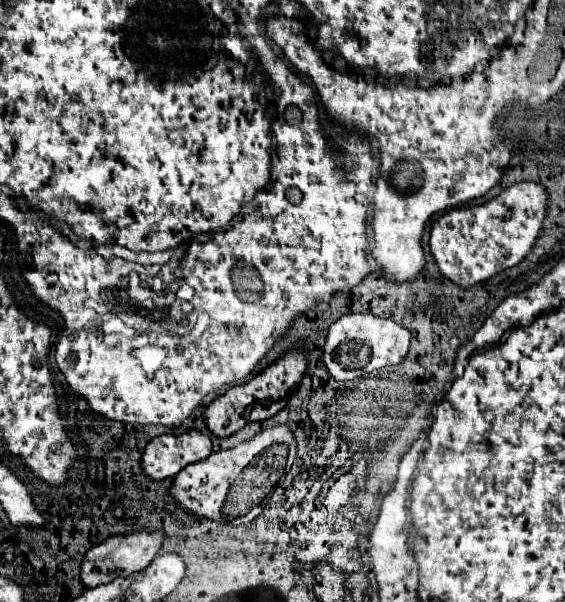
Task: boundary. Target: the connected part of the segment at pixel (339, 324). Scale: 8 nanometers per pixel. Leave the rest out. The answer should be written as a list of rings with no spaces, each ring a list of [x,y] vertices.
[[[362,313],[342,315],[338,321],[330,325],[324,347],[324,365],[336,381],[356,379],[384,365],[398,365],[400,361],[404,361],[409,351],[410,340],[411,333],[408,329],[394,323],[392,319],[380,319]]]

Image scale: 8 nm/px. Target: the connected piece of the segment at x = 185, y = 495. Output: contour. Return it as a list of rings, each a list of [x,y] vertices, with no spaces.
[[[274,425],[274,427],[268,427],[268,429],[262,429],[260,433],[256,433],[256,437],[232,447],[232,449],[222,449],[222,451],[216,451],[212,453],[210,457],[206,457],[204,461],[198,461],[198,463],[192,463],[188,467],[184,467],[176,479],[174,479],[174,485],[172,485],[172,495],[174,499],[188,511],[192,511],[194,515],[198,517],[208,517],[208,519],[214,519],[214,521],[228,521],[228,517],[224,515],[224,503],[226,503],[226,495],[234,483],[234,479],[242,473],[242,469],[260,453],[264,451],[268,445],[272,443],[286,443],[290,453],[288,453],[288,467],[294,463],[296,459],[296,451],[298,451],[298,445],[296,445],[296,437],[292,433],[292,429],[288,425]]]

